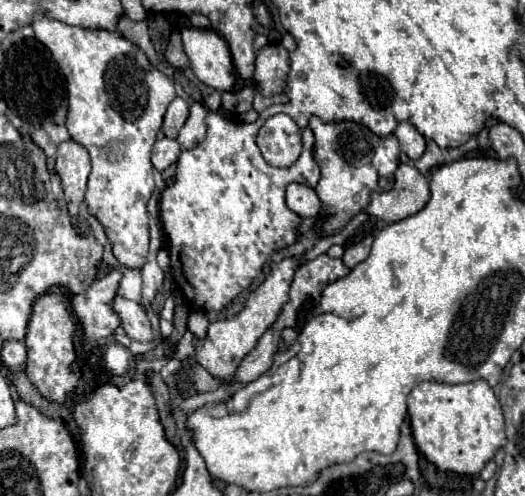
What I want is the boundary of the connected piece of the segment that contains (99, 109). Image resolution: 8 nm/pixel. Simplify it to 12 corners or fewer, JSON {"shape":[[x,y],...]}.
{"shape":[[34,16],[92,162],[86,206],[148,256],[150,150],[174,82],[120,32]]}

